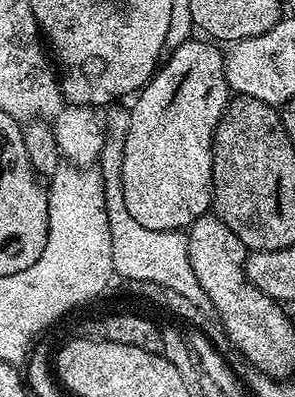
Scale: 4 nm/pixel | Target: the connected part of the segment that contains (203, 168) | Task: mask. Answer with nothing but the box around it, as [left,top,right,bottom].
[118,37,230,229]

